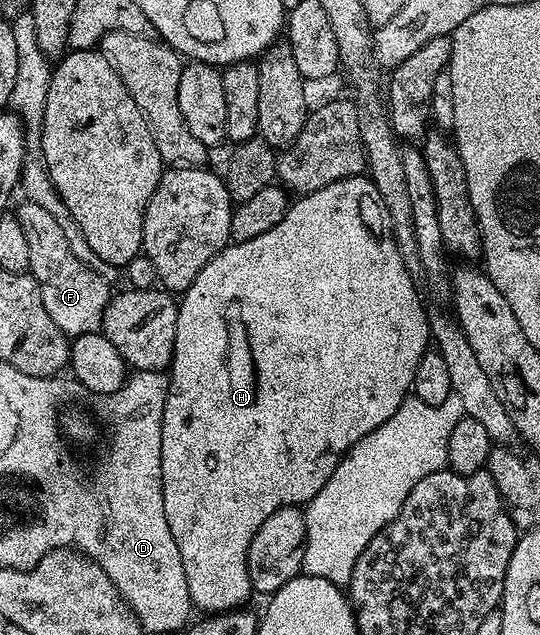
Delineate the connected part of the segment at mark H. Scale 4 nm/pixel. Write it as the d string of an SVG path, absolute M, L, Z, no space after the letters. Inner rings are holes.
M359 175L345 177L336 183L328 183L328 187L322 187L320 191L312 191L299 196L286 210L284 219L280 219L280 223L276 223L276 227L272 227L272 231L264 231L264 235L256 235L256 239L236 241L227 245L225 249L221 249L206 264L204 271L200 271L200 275L196 275L196 279L192 279L192 287L188 287L185 293L181 294L178 301L178 318L176 319L174 358L170 361L168 370L170 390L166 396L164 415L162 416L162 494L164 495L164 519L168 519L168 531L172 531L172 539L176 539L176 547L180 547L180 555L184 563L184 579L188 579L188 595L191 606L195 610L203 609L201 611L203 614L213 615L228 613L245 606L246 600L252 597L246 556L248 547L252 543L252 535L256 535L256 531L260 531L260 523L264 523L264 519L268 519L268 515L272 515L272 511L280 511L289 505L302 507L309 503L318 494L320 487L324 487L324 483L328 483L332 471L336 471L336 467L342 461L342 456L356 443L360 443L360 439L364 439L364 435L376 431L376 427L380 427L380 423L388 423L388 419L392 419L392 415L396 415L396 407L400 407L400 403L406 400L414 383L416 367L424 352L422 341L429 342L431 340L428 309L427 306L421 305L422 297L418 294L414 281L415 278L406 269L404 259L398 250L398 244L394 238L394 228L390 225L388 207L384 207L384 199L380 199L380 191L376 191L374 182L370 180L369 176Z

